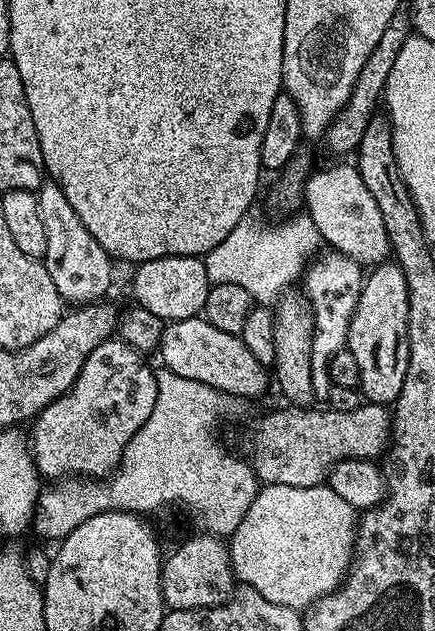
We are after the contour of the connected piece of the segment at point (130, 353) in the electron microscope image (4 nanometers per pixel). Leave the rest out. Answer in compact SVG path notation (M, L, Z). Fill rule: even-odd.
M117 336L92 348L70 391L61 394L33 419L34 463L43 479L81 476L87 480L102 480L118 469L128 440L140 432L156 405L158 376L153 369L150 371L146 362L149 361L143 355Z

